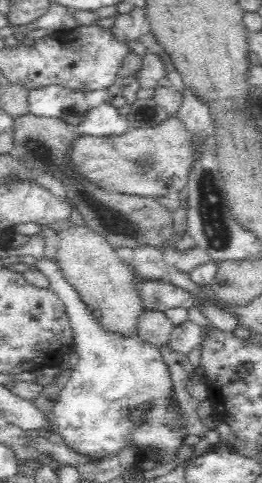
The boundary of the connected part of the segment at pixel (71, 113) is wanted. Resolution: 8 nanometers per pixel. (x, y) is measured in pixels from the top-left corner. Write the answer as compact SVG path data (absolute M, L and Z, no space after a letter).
M46 85L27 93L30 114L54 117L71 126L88 111L84 93L76 93L59 85Z

